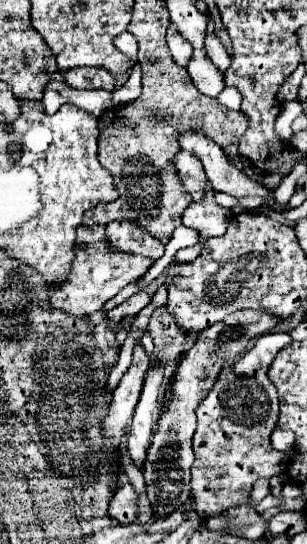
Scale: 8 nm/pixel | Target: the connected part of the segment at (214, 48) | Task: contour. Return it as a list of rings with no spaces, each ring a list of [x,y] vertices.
[[[206,36],[204,48],[206,48],[208,60],[210,60],[210,62],[220,70],[220,72],[226,72],[228,66],[230,66],[230,56],[228,56],[224,44],[222,44],[216,36]]]

